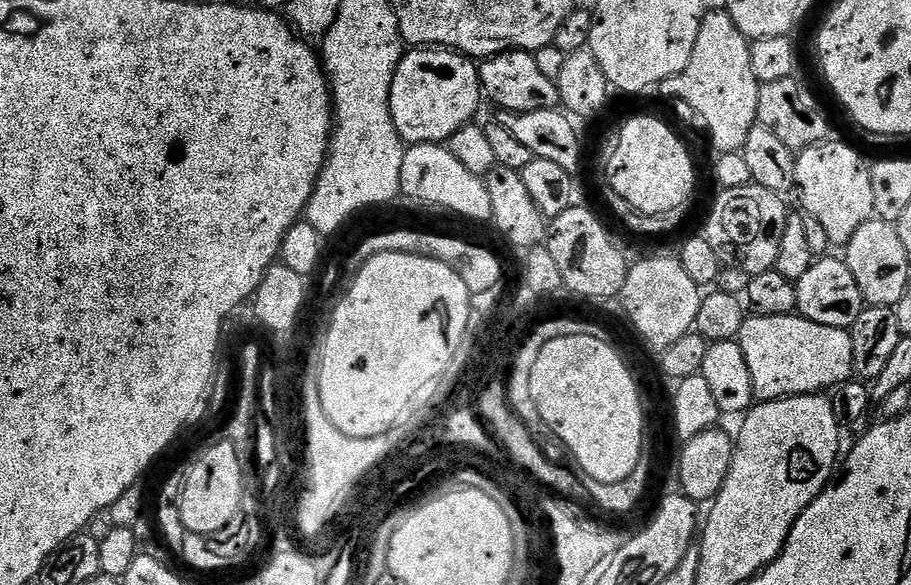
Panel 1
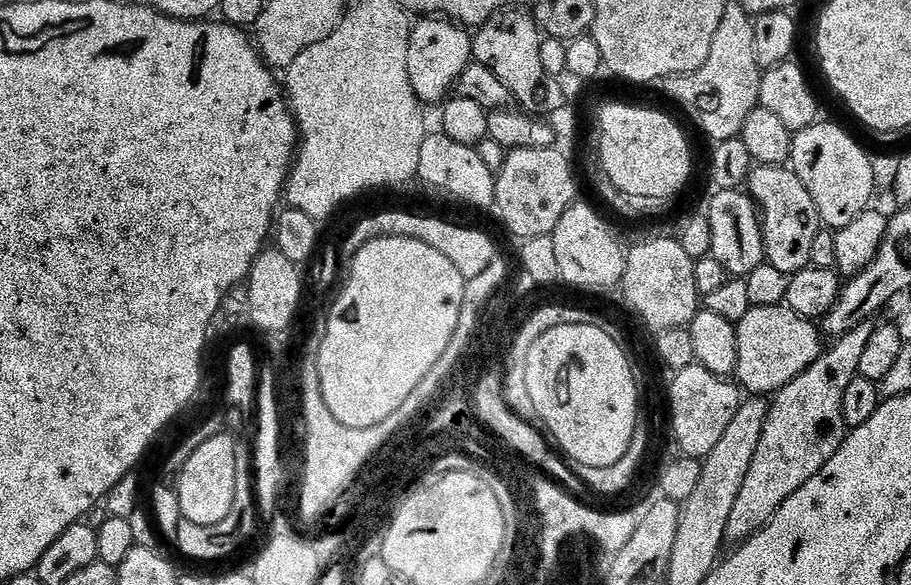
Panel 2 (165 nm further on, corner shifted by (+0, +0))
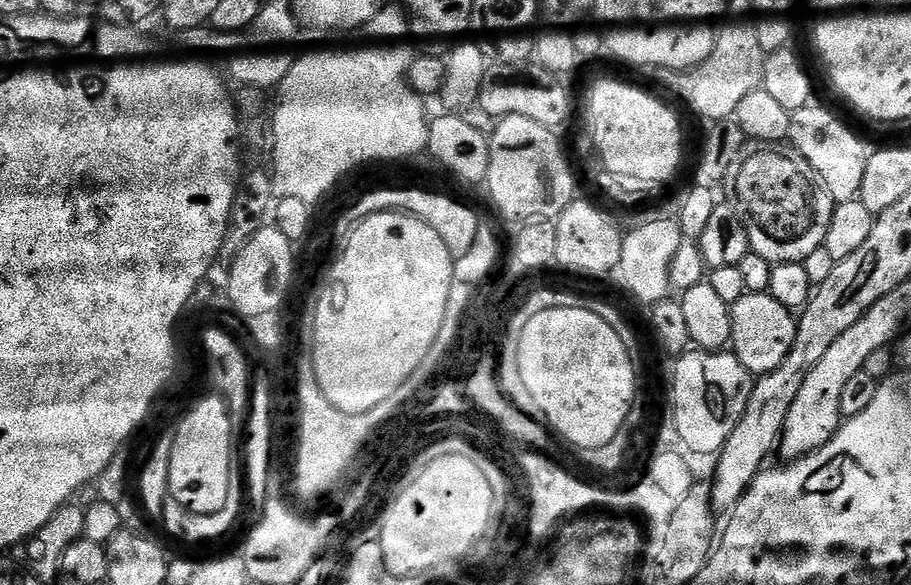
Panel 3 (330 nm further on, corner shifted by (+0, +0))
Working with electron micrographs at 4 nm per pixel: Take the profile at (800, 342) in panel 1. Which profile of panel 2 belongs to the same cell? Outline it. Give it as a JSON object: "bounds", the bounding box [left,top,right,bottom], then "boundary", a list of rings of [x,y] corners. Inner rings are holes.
{"bounds":[735,305,822,398],"boundary":[[[772,305],[751,308],[736,325],[736,333],[738,334],[738,366],[736,367],[735,379],[745,393],[754,396],[768,398],[781,392],[790,381],[798,378],[798,374],[805,372],[818,359],[822,351],[822,345],[820,345],[821,329],[813,321],[798,315],[794,309],[787,306],[776,307]]]}

